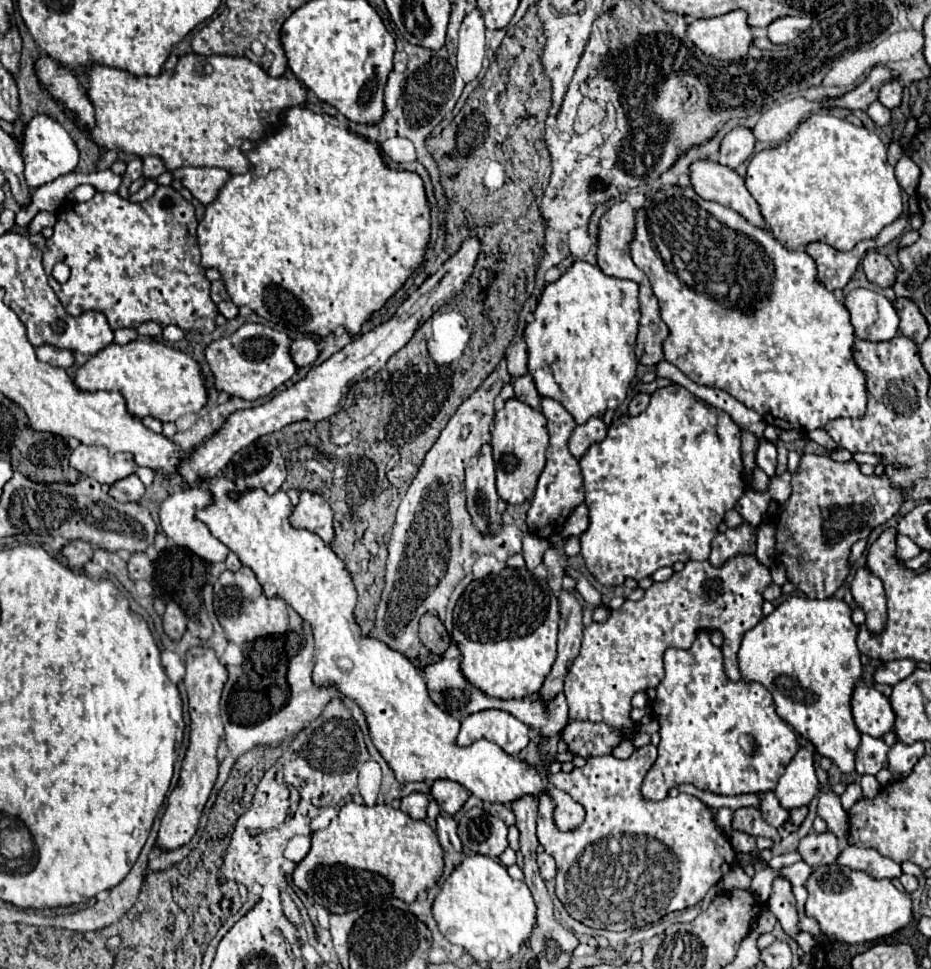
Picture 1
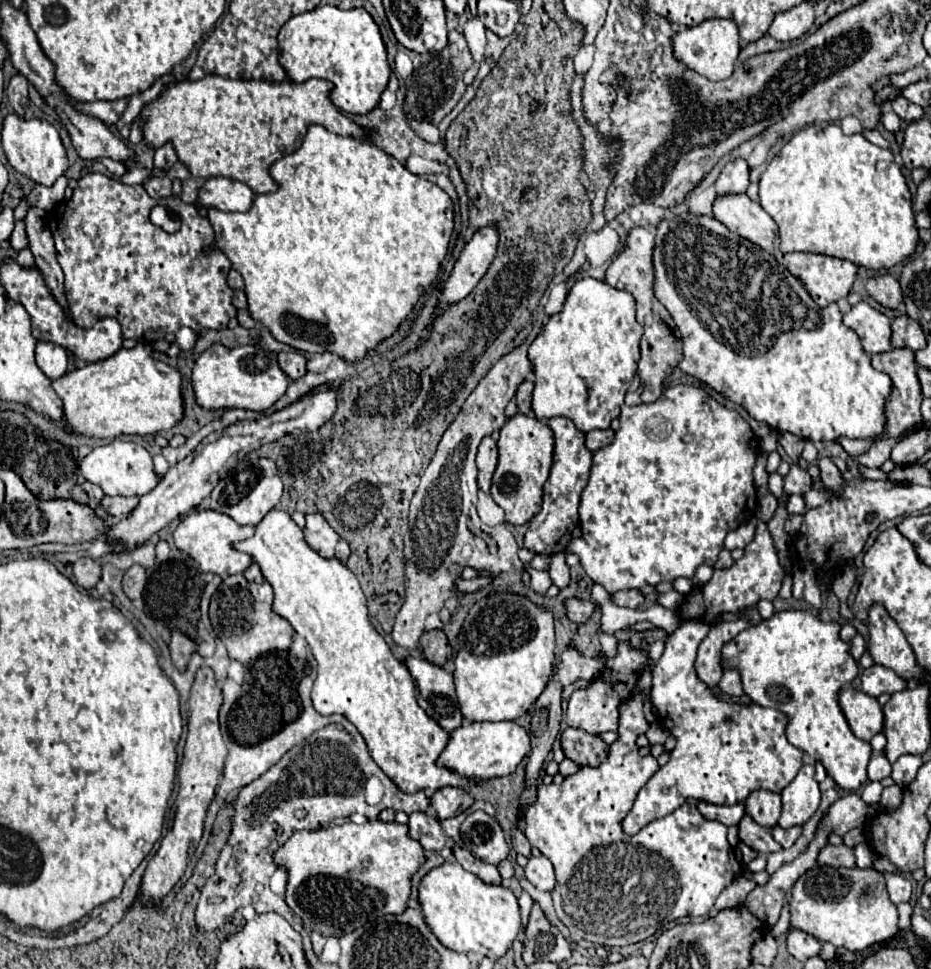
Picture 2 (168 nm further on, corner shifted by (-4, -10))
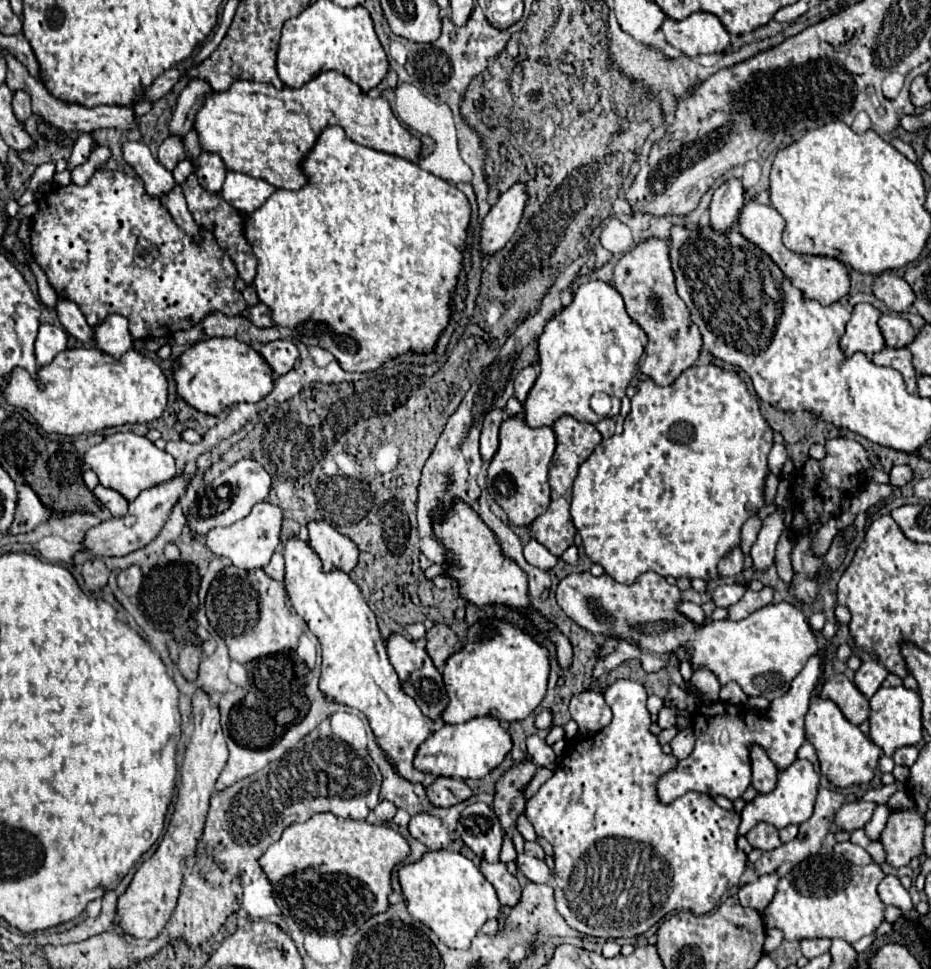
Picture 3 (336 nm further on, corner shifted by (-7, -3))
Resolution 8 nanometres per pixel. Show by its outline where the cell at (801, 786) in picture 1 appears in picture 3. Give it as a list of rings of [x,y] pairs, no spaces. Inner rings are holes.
[[[795,760],[789,768],[779,770],[777,774],[777,786],[769,794],[757,794],[741,812],[741,826],[739,834],[747,834],[757,822],[769,822],[775,828],[785,828],[789,824],[801,824],[813,814],[813,804],[817,796],[819,786],[819,774],[815,772],[813,764],[809,760]]]

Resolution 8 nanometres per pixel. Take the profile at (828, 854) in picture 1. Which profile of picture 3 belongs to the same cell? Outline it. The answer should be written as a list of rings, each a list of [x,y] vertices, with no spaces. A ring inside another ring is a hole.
[[[841,842],[841,844],[835,844],[835,852],[843,854],[849,862],[857,864],[857,866],[865,866],[865,864],[871,864],[873,858],[869,856],[869,852],[853,842]]]

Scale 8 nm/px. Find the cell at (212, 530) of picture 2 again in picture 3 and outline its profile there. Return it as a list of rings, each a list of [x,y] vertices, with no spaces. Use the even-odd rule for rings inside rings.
[[[259,502],[253,506],[247,518],[225,528],[213,528],[207,534],[207,548],[221,558],[229,558],[231,564],[237,568],[243,568],[243,570],[265,568],[273,552],[277,550],[277,544],[281,542],[281,530],[283,530],[283,510],[275,504]]]

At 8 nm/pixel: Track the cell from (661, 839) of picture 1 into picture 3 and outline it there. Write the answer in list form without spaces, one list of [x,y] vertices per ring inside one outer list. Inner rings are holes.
[[[617,680],[613,686],[607,688],[605,700],[607,700],[609,708],[613,710],[611,724],[605,726],[603,730],[599,730],[597,734],[575,738],[567,746],[561,762],[553,770],[553,776],[537,790],[537,794],[533,798],[527,800],[525,814],[527,814],[529,822],[533,824],[537,836],[545,838],[555,850],[555,900],[557,900],[557,910],[563,916],[563,920],[571,928],[583,932],[583,934],[589,934],[589,936],[635,938],[635,936],[643,934],[645,930],[649,930],[653,924],[661,922],[671,910],[691,910],[693,914],[711,912],[719,904],[721,896],[729,888],[739,884],[739,878],[743,876],[745,866],[747,866],[747,856],[735,844],[741,816],[717,806],[711,796],[701,794],[701,792],[687,792],[687,794],[679,796],[677,800],[673,800],[671,804],[663,804],[659,800],[659,796],[657,796],[657,768],[675,768],[679,764],[679,760],[673,754],[665,754],[661,744],[659,744],[659,738],[655,734],[651,734],[651,730],[649,730],[651,718],[649,718],[647,706],[645,706],[645,702],[647,702],[645,688],[639,682],[633,682],[633,680]]]

